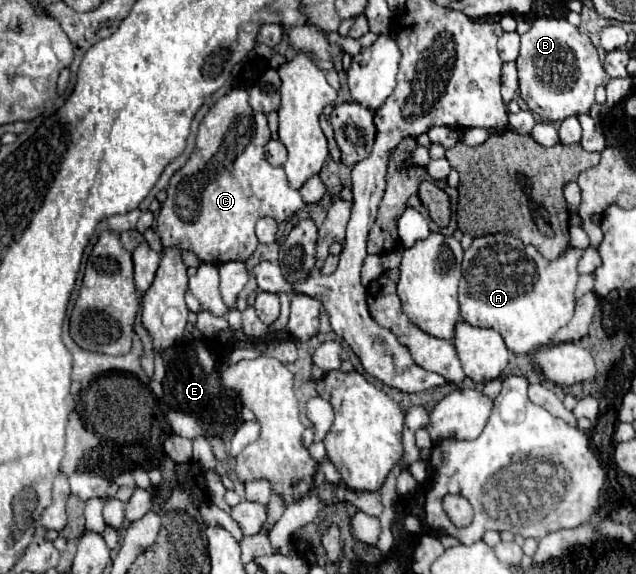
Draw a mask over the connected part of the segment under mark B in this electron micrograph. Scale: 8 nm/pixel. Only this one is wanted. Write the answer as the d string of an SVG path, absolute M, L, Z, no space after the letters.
M540 17L520 37L520 55L516 59L520 97L532 113L548 121L562 121L570 115L582 115L592 109L594 91L606 85L608 73L598 59L598 51L590 37L566 19Z

